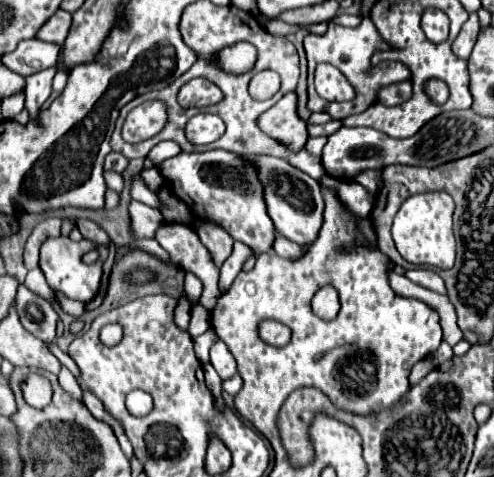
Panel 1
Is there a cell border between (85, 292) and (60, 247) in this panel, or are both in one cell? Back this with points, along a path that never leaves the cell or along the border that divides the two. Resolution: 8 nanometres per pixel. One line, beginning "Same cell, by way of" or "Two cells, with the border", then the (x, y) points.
Same cell, by way of (69, 270)

